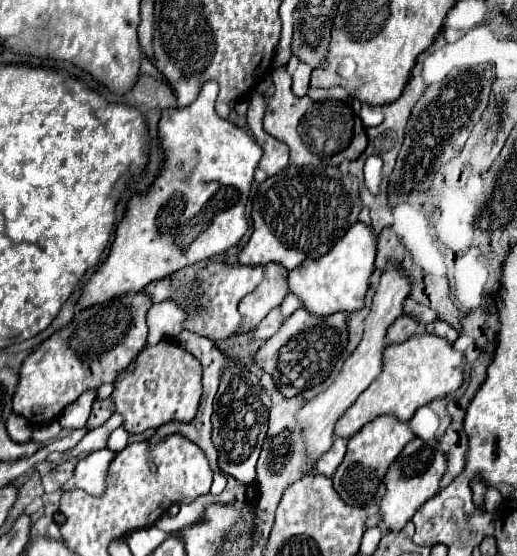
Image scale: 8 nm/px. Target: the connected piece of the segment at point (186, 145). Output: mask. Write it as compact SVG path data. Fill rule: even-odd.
M205 83L199 99L195 99L187 107L167 107L159 119L159 139L163 151L163 165L153 185L145 193L135 193L127 201L125 215L115 231L115 241L111 243L111 251L103 265L93 273L87 285L81 291L77 301L79 309L87 309L99 303L105 303L113 297L143 291L151 281L159 281L169 277L171 273L193 265L197 261L209 259L217 253L225 253L229 247L237 245L237 241L247 231L245 205L243 201L249 195L249 187L253 183L253 173L263 155L263 149L255 143L251 135L247 135L237 125L221 119L215 113L215 97L217 83Z

